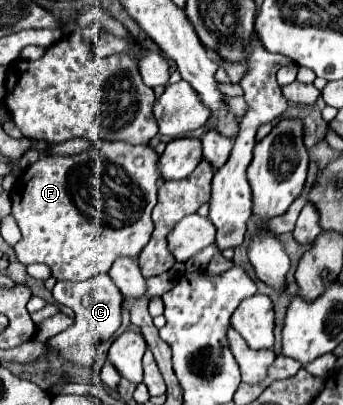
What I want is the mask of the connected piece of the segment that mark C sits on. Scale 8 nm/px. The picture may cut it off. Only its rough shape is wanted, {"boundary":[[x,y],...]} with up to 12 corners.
{"boundary":[[107,273],[57,281],[75,325],[47,345],[91,369],[97,343],[121,325],[121,291]]}

